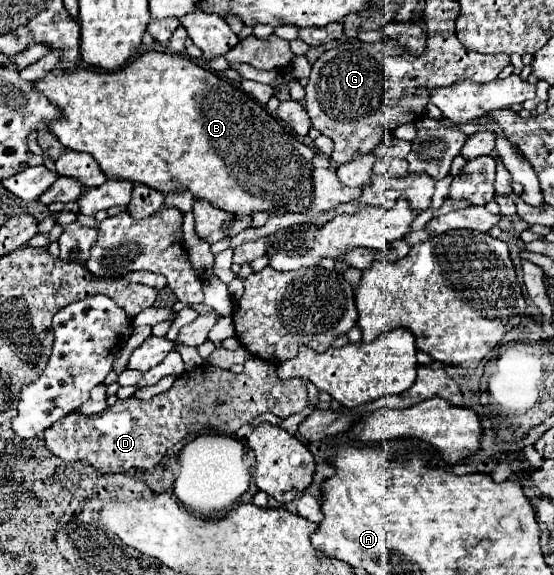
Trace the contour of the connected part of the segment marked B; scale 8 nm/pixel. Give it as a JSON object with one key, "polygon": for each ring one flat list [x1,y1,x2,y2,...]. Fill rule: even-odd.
{"polygon":[[146,52,116,72,94,72,90,68,74,68,56,76,50,72,42,82,36,82,36,90,62,110,62,122,56,122,50,132,66,148,90,154,108,178,138,182,162,194,188,190,194,198,232,214,274,212,278,208,300,212,312,202,312,158,316,150,288,132,242,88,188,58]]}

